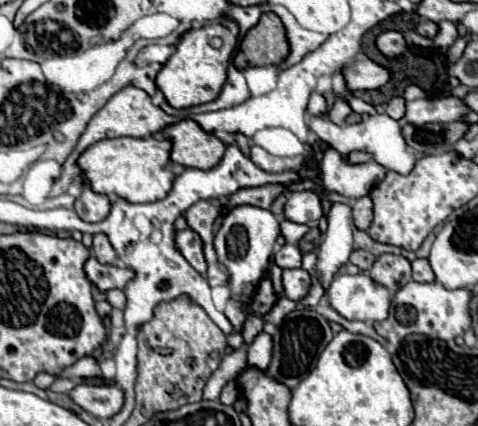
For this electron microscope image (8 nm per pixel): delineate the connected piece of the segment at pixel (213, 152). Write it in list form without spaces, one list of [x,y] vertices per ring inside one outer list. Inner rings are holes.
[[[180,120],[170,124],[162,130],[162,134],[172,142],[170,160],[186,168],[208,170],[220,162],[226,150],[226,146],[214,134],[200,130],[194,120]]]

